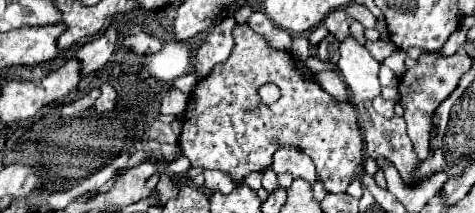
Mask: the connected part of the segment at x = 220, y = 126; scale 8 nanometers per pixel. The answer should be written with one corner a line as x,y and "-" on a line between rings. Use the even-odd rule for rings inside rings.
246,23
234,27
234,49
228,61
214,67
212,73
206,79
202,79
192,91
182,123
184,127
178,145
182,149
182,155
188,157
190,165
230,173
234,181
242,181
246,175
254,171
268,169
272,165
272,155
276,153
276,149
282,145
290,145
302,149
312,157
318,169
318,179
324,183
326,193
346,193
350,181
358,175
360,163
364,159
364,139
360,133
356,111
350,105
350,101
336,101
318,85
314,77
304,75
292,51
280,51
272,47
-
266,83
276,83
282,95
272,105
264,105
258,97
258,89

